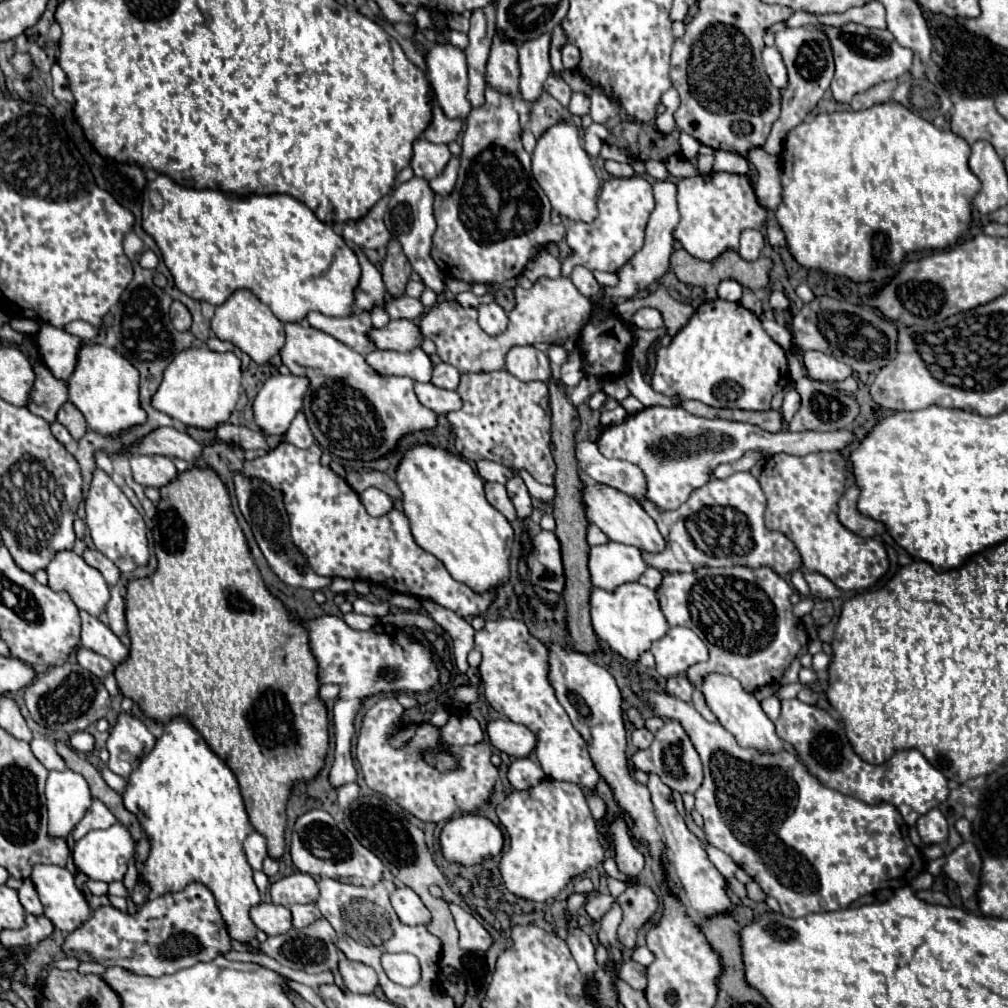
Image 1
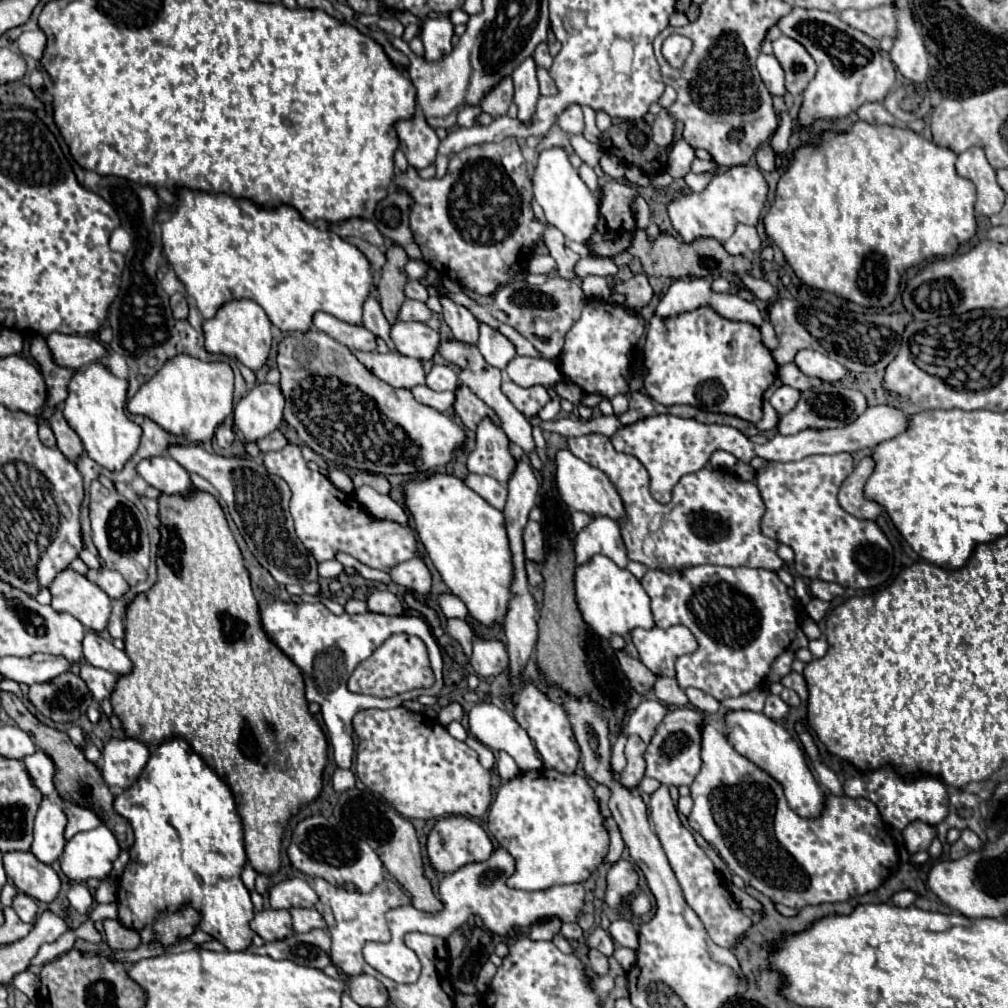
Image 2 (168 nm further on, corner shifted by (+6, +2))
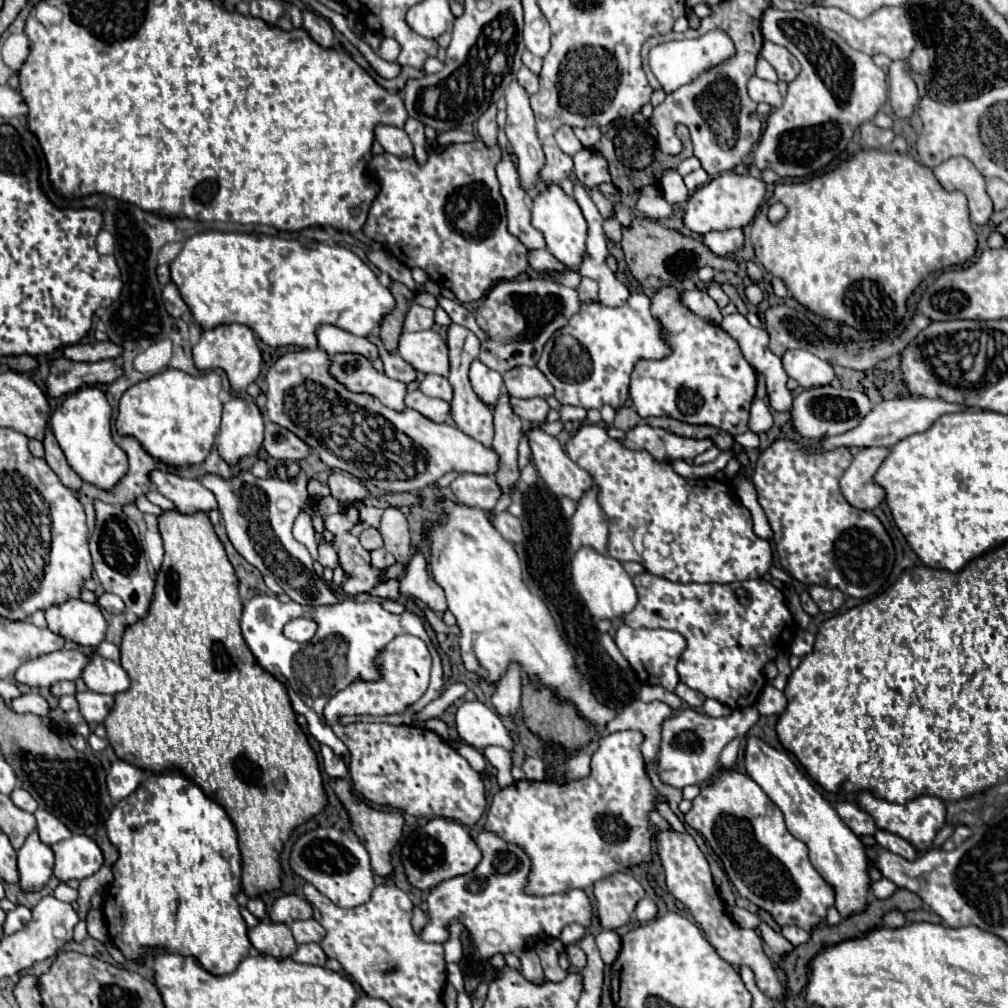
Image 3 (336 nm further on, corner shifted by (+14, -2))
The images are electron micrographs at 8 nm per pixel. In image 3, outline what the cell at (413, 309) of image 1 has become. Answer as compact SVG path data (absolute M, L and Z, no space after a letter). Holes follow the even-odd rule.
M413 304L413 306L409 308L409 314L405 316L403 330L417 332L417 330L429 330L431 326L433 326L433 310Z

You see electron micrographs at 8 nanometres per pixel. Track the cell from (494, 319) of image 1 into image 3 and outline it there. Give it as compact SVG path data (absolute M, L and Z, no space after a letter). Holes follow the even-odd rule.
M479 358L473 360L473 364L471 364L469 380L481 402L493 404L501 396L503 376L497 374L497 370L489 370L489 366L485 366Z

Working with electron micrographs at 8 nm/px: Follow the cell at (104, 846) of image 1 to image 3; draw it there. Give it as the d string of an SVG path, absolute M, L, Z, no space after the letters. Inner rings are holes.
M75 834L53 844L51 848L55 852L53 874L61 882L67 882L71 878L89 878L103 866L101 848L97 842L93 842L93 838L85 838L85 834Z

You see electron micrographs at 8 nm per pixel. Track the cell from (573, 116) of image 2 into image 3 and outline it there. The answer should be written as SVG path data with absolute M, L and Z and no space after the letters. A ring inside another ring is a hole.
M563 126L561 130L557 130L555 132L555 142L569 156L573 156L575 152L579 152L583 148L583 144L579 142L579 138L575 136L575 132L573 132L571 126Z

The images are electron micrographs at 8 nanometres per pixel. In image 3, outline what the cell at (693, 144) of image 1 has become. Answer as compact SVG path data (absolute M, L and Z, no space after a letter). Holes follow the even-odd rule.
M665 170L665 174L661 176L661 190L671 204L687 200L687 188L683 184L683 176L677 170Z

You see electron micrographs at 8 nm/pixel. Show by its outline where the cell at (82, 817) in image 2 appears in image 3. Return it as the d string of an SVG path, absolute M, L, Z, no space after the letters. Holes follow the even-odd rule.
M37 810L35 812L35 818L37 818L39 838L47 846L53 846L59 840L65 840L65 838L71 838L73 836L71 830L59 818L53 818L53 814L49 814L47 810Z

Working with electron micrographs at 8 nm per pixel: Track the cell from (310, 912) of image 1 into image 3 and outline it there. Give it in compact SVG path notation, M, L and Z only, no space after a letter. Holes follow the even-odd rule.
M309 918L309 920L295 920L289 924L291 932L293 932L293 938L297 944L307 944L307 942L321 942L323 936L325 936L325 930L323 926Z

